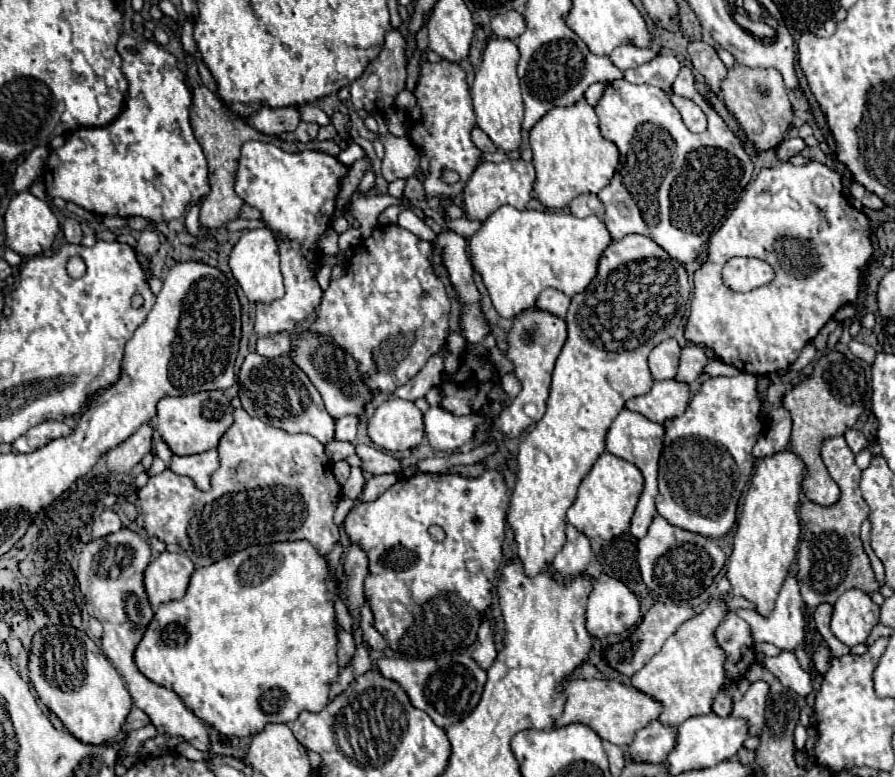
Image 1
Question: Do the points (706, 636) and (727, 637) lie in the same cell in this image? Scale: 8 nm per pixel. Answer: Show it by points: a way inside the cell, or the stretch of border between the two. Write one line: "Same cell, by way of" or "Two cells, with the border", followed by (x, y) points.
Two cells, with the border (727, 677), (725, 668), (727, 653), (718, 643), (716, 631), (722, 624), (722, 621), (726, 619), (728, 613), (732, 611)

